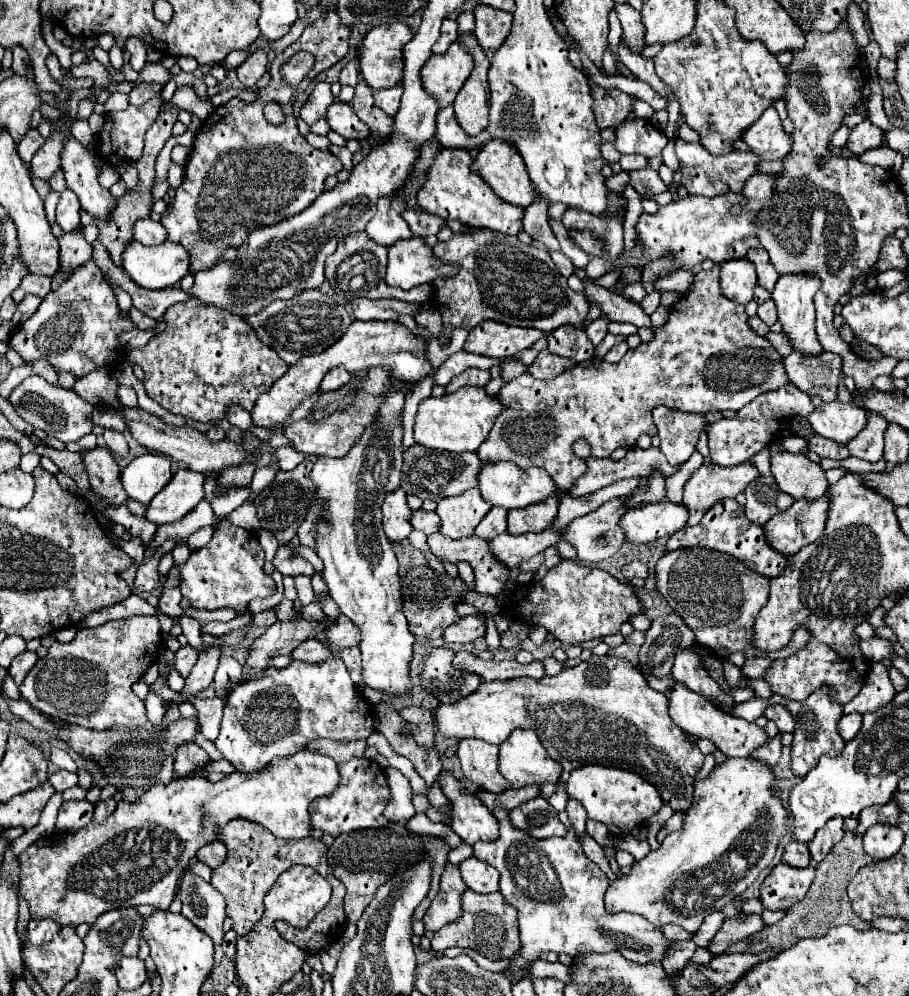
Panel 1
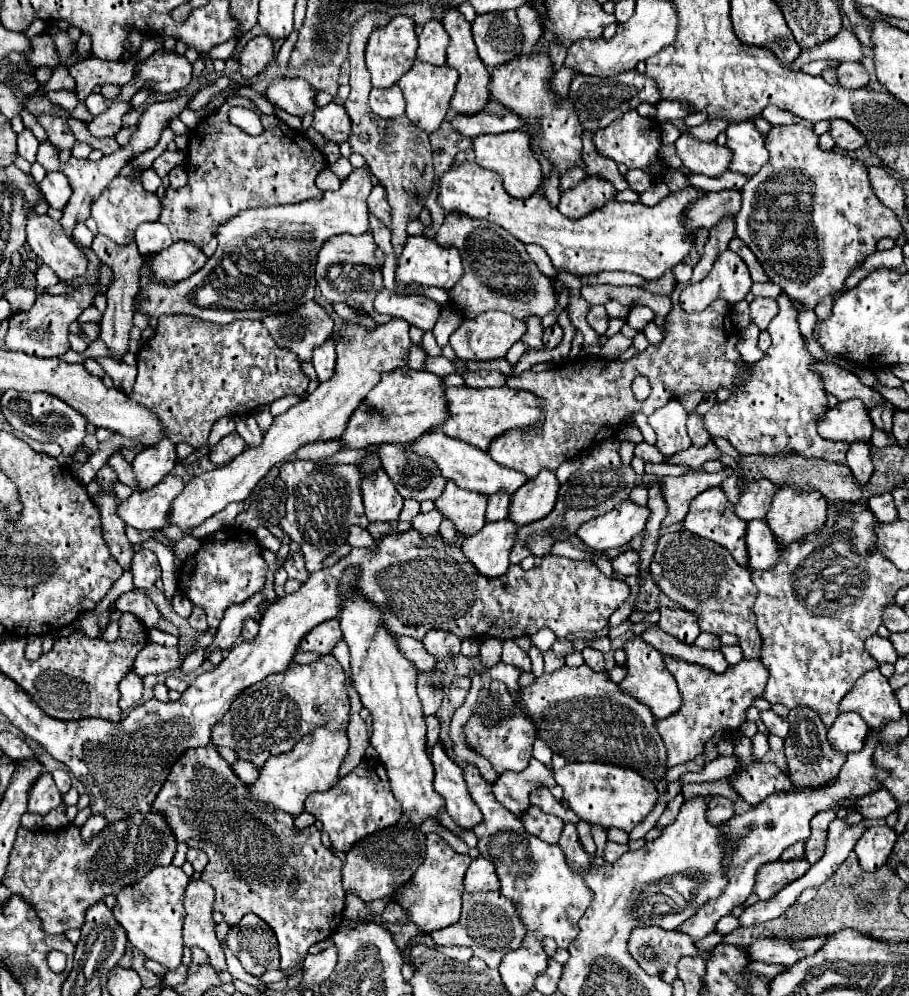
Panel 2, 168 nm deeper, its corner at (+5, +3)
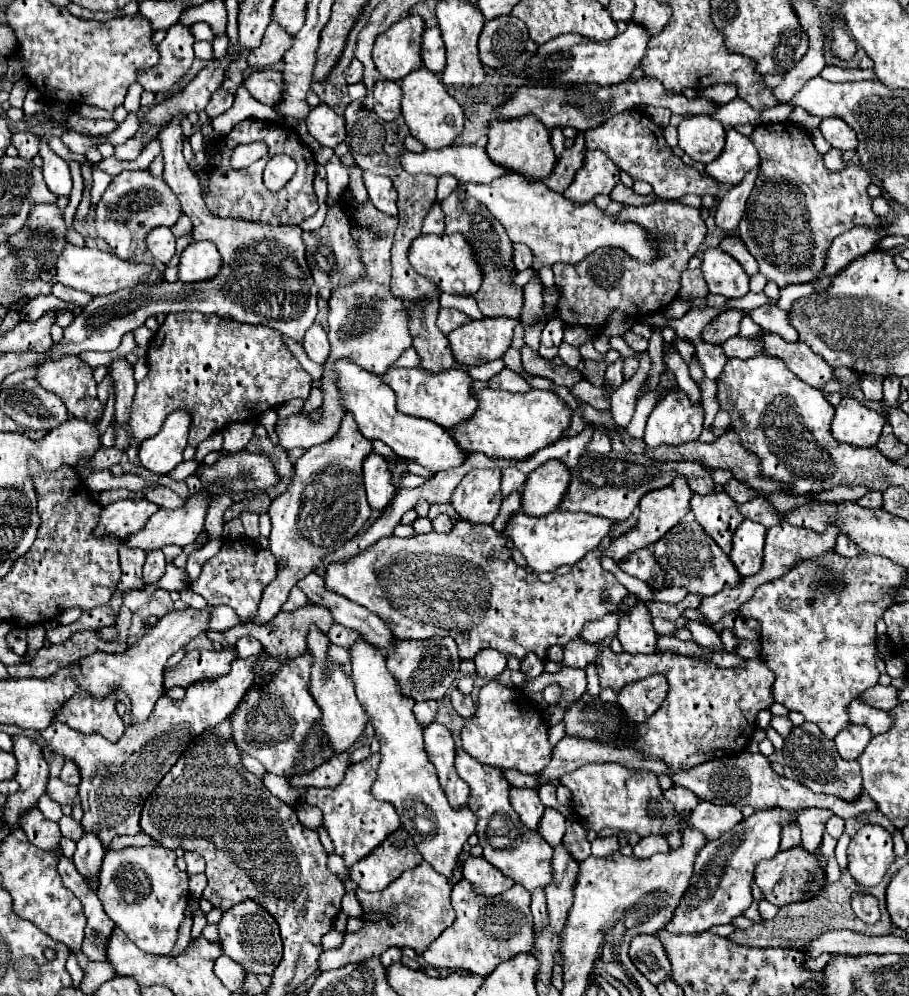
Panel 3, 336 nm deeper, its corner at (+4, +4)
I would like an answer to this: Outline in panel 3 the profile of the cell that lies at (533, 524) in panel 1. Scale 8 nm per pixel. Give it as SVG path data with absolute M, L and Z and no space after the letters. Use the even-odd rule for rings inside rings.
M548 460L528 474L522 496L522 510L526 514L550 514L556 510L570 482L570 472L566 464L558 460Z

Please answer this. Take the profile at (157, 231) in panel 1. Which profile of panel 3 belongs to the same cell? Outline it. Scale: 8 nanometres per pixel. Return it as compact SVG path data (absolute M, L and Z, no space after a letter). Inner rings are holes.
M158 226L158 228L150 230L150 234L146 236L146 246L148 246L148 252L164 264L176 254L174 234L166 226Z

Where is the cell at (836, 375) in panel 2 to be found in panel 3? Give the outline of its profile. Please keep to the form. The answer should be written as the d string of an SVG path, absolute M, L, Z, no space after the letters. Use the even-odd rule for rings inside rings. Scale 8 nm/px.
M762 332L764 334L764 352L778 356L786 362L786 366L798 374L800 380L814 388L824 388L828 382L836 380L834 368L818 358L804 342L786 342L778 334Z

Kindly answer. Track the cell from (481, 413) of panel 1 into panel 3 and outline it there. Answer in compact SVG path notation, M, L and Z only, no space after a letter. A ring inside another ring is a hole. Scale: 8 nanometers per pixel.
M484 388L474 392L474 398L478 400L476 412L452 430L454 442L466 452L482 452L490 458L526 460L540 448L564 436L564 430L570 422L570 408L550 390L528 390L512 394Z

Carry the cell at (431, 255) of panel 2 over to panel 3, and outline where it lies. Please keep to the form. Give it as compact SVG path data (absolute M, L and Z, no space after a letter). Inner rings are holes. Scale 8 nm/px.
M428 234L428 236L418 236L410 250L408 250L408 258L412 268L422 274L424 278L428 278L430 282L438 284L440 290L448 292L448 294L460 294L460 296L474 296L480 288L482 276L480 276L480 268L472 256L472 248L468 246L466 238L462 234Z

